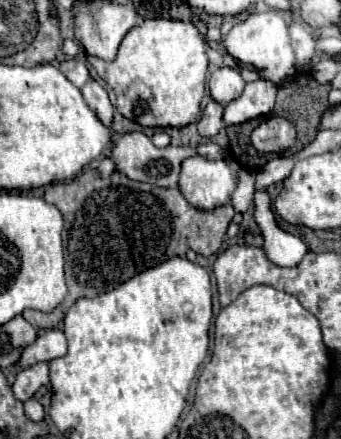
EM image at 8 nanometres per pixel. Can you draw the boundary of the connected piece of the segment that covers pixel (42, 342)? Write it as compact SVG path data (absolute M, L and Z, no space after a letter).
M46 329L42 335L36 337L36 343L28 345L16 367L18 369L26 369L26 367L32 367L40 361L50 361L50 359L56 359L56 357L62 357L66 355L66 337L60 329Z

